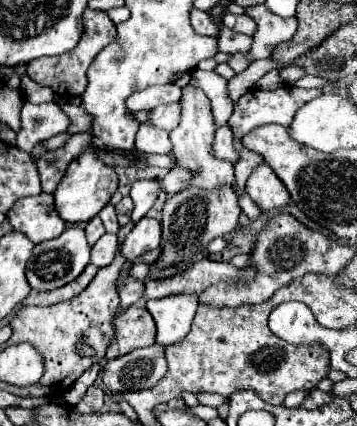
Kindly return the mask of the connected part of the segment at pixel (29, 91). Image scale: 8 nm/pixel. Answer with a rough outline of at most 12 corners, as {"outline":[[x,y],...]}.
{"outline":[[21,78],[21,92],[31,104],[53,102],[55,94]]}

